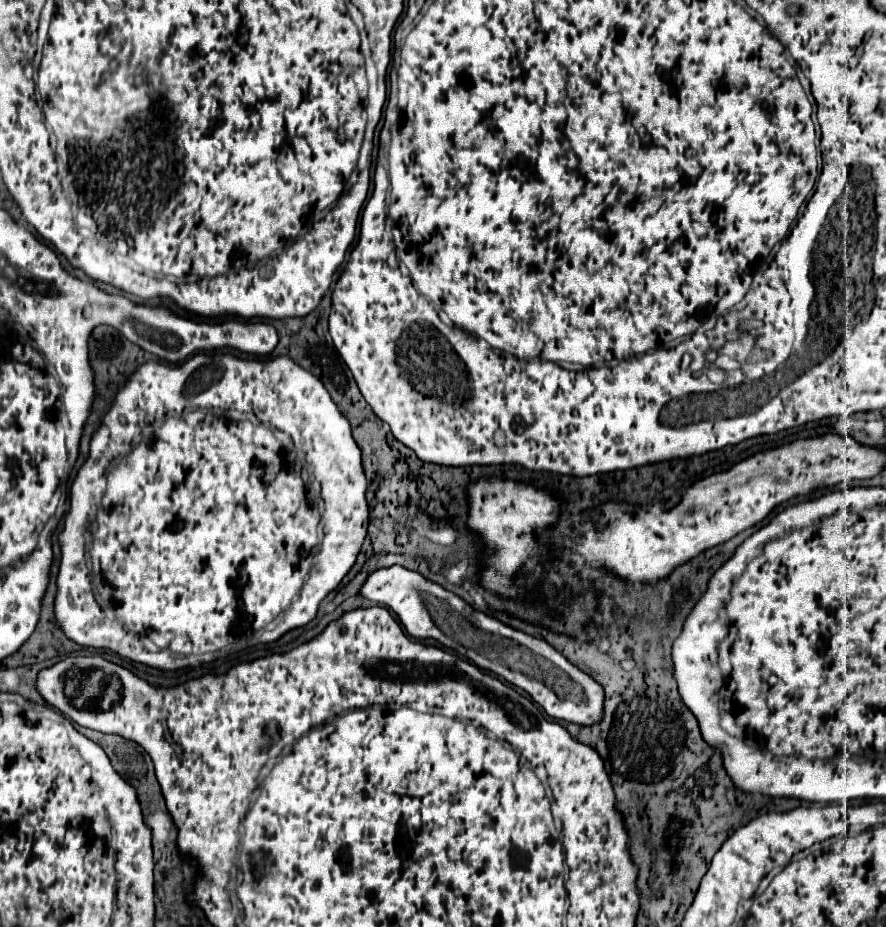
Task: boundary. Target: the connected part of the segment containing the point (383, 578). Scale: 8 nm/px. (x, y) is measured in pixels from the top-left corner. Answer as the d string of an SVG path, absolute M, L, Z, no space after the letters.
M403 566L381 568L367 578L361 588L361 596L375 604L389 606L413 638L437 640L441 646L451 648L475 662L475 666L489 670L511 686L525 690L551 718L567 720L579 726L591 726L603 720L605 692L603 686L591 680L591 676L573 666L545 640L527 636L483 612L475 612L459 596L443 590L439 584L425 580L421 574Z

